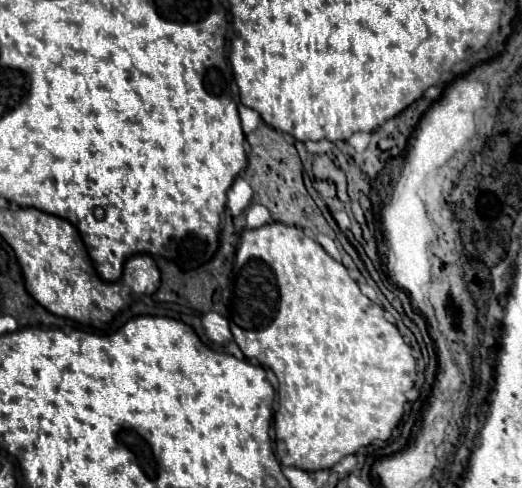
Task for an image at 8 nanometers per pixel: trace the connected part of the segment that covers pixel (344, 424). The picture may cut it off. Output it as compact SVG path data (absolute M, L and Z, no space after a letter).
M267 223L259 229L245 229L241 235L241 245L235 253L235 267L231 275L231 313L229 313L229 327L231 333L243 351L245 357L257 359L263 367L271 369L277 375L277 395L279 395L279 411L275 411L275 451L277 459L285 467L297 467L303 471L319 471L319 469L331 469L335 463L339 463L343 457L357 453L361 447L371 445L373 441L389 439L393 427L399 423L403 415L403 403L407 401L407 391L413 389L413 381L417 377L417 365L411 355L411 347L403 341L401 333L393 323L389 323L383 317L383 309L369 301L361 291L359 285L349 277L349 271L333 261L325 249L309 237L303 229L285 225L285 223Z

